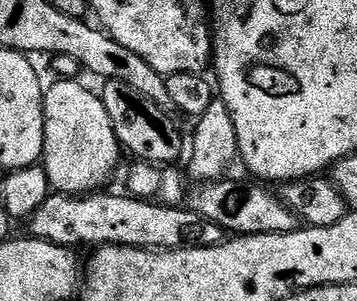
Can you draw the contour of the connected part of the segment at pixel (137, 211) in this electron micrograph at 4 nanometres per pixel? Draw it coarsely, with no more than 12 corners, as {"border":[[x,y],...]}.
{"border":[[131,194],[49,195],[31,235],[65,246],[214,246],[223,228]]}

